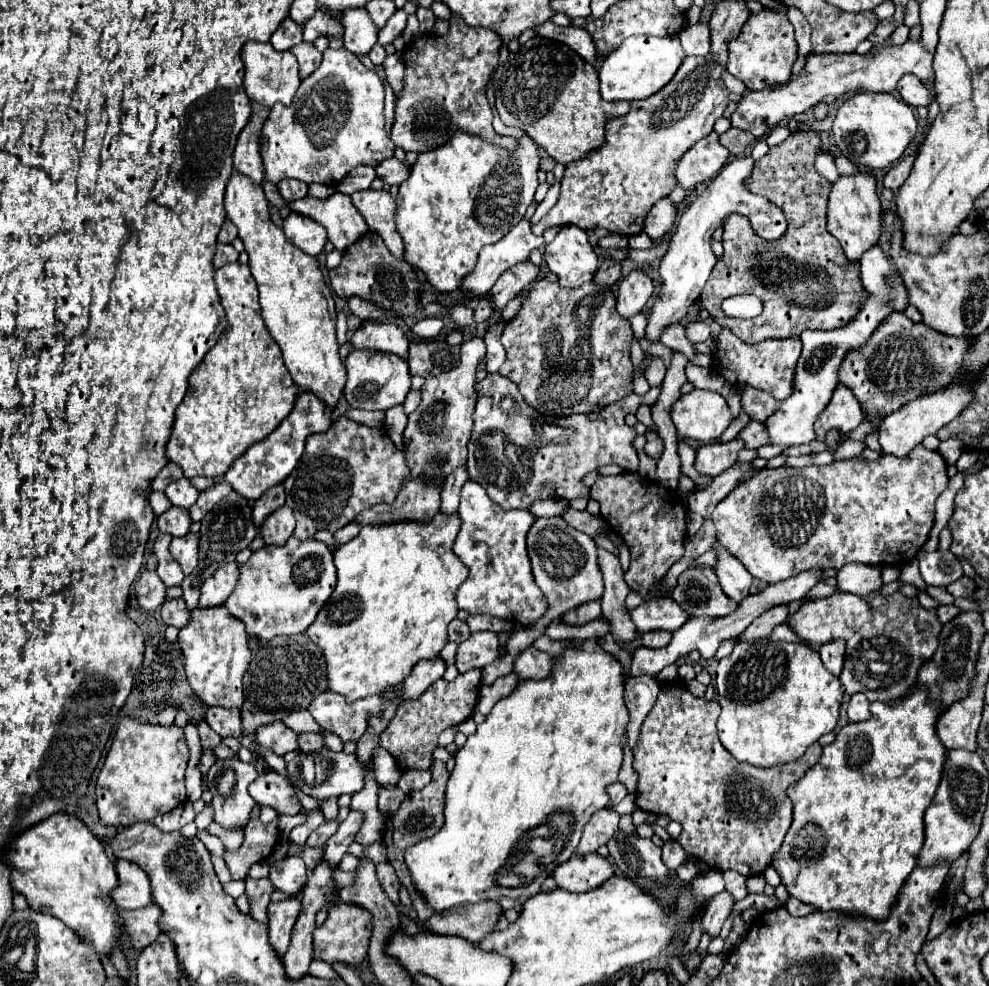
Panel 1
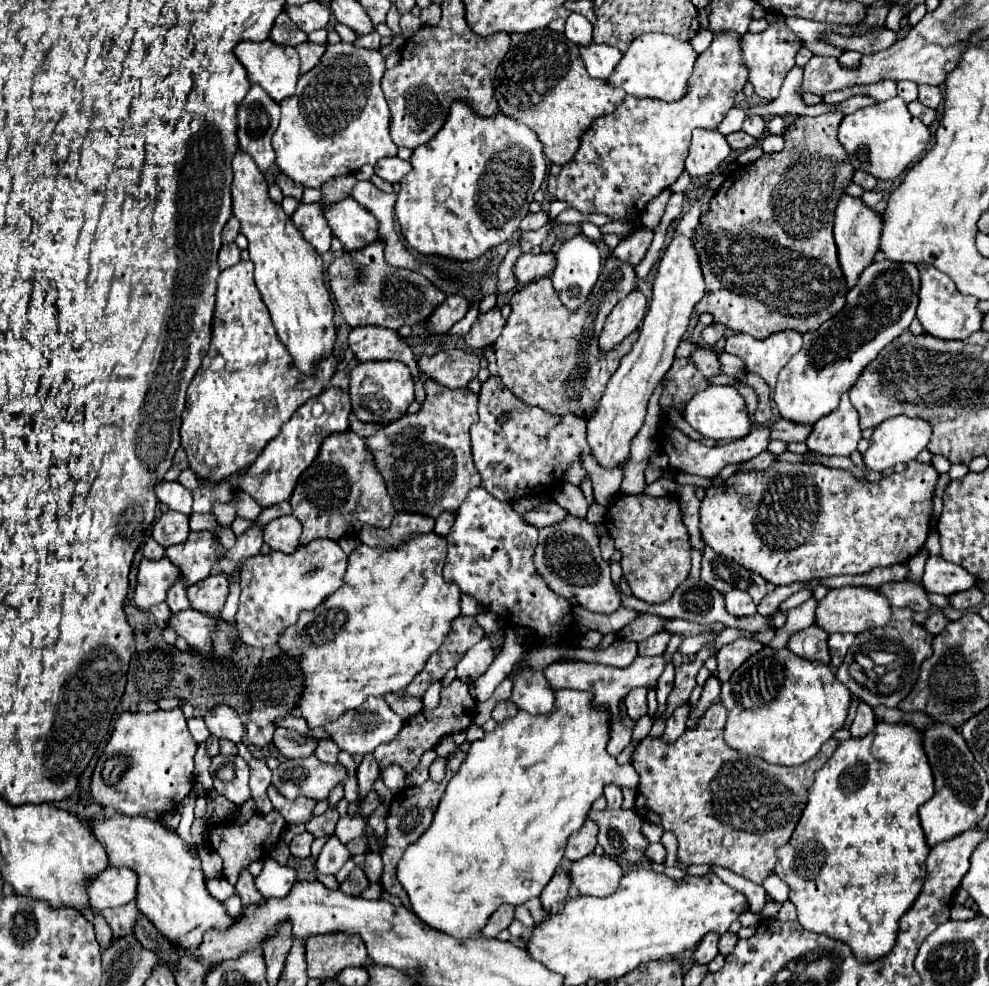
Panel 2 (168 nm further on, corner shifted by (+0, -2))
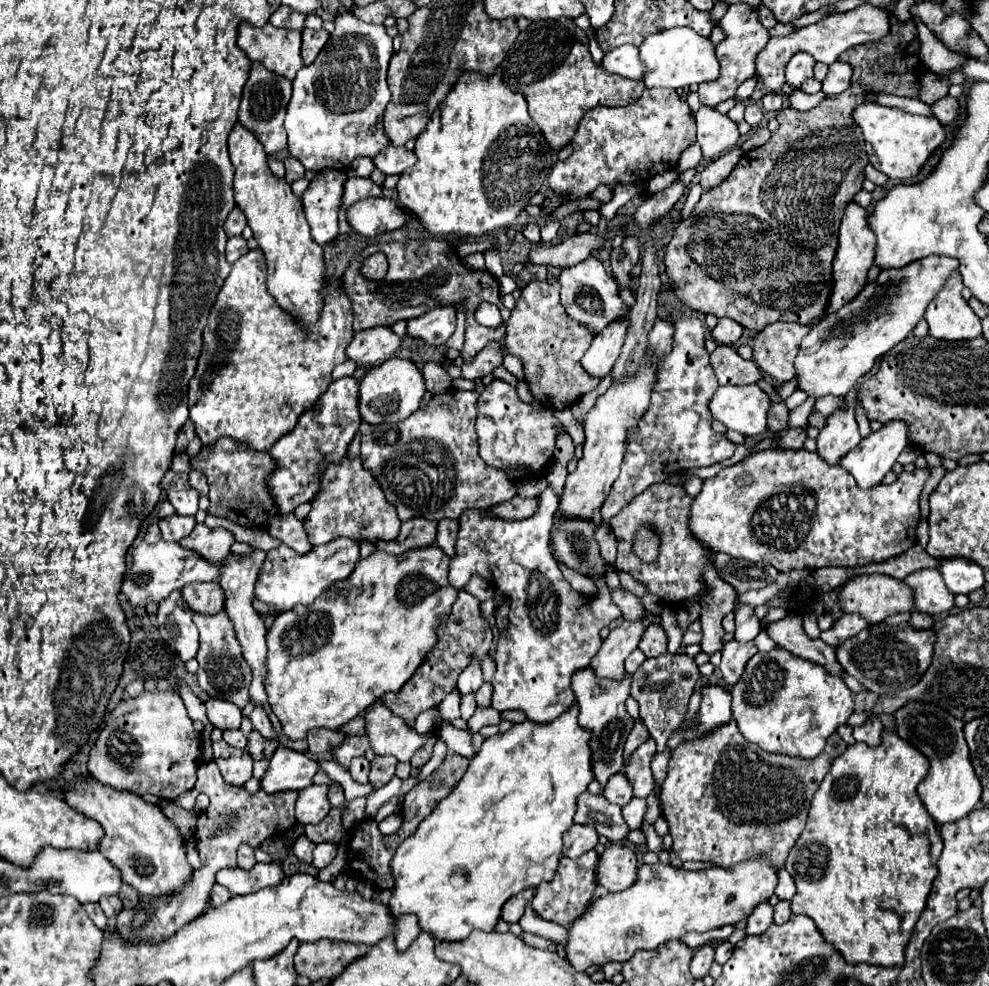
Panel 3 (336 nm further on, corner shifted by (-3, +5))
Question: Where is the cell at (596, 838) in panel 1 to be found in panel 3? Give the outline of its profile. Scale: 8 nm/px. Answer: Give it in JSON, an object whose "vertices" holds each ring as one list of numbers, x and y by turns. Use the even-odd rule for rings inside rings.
{"vertices":[[575,824,563,834,563,856,577,858,597,846,597,830,593,826,581,826]]}

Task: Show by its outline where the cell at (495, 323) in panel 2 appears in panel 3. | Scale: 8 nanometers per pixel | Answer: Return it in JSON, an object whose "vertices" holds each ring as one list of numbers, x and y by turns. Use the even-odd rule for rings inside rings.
{"vertices":[[425,238,425,240,407,240,407,242,385,242,385,244,373,244,361,250,347,266,345,274,341,276,341,288,345,290,347,298,351,300,353,308,353,328,365,330,373,326,391,326,397,320,409,320,417,318,425,312,429,312,433,306,445,306,465,300,467,306,467,328,465,328,465,346,463,346,463,360,471,360,481,348,485,348,493,340,503,340,505,336,505,324,497,328,487,328,477,324,475,310,481,302,491,302,499,306,503,322,511,316,511,312,503,306,497,278,489,272,471,272,463,266,459,260,455,248,443,240,443,238],[383,252,389,260,389,272,385,276,385,282,367,280,359,274,363,258]]}

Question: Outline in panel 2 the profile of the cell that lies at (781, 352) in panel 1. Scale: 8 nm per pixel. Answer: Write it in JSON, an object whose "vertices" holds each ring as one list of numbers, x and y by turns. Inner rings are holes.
{"vertices":[[778,331,766,339,754,339,750,335,738,333,726,337,724,351,744,359,746,371,758,373,774,389,780,369,800,347,802,333,796,331]]}

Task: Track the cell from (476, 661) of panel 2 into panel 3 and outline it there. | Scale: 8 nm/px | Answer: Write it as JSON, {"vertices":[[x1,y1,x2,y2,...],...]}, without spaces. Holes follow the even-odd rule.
{"vertices":[[471,660,469,666,459,674,459,678,457,678,457,688,459,688,461,694,467,694,467,692,475,692,481,684,483,684,481,662,479,662,479,660]]}

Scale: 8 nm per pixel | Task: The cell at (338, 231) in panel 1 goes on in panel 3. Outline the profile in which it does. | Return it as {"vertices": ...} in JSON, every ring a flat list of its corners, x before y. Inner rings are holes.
{"vertices":[[385,196,365,198,347,208,347,222,357,234,365,238,395,230,403,226,405,220,407,216,397,208,397,204,391,198]]}

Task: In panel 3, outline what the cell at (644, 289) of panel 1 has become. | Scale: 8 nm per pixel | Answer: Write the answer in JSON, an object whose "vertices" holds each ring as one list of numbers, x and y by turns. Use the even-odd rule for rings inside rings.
{"vertices":[[619,316,595,336,591,348,581,358,581,364,589,374,603,378,613,368,615,360,621,354,621,346,625,342,627,326,629,326,629,318]]}

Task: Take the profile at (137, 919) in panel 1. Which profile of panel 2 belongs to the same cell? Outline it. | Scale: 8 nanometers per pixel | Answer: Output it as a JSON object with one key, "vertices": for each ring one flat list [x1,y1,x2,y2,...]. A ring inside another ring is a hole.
{"vertices":[[126,903,122,907,116,907,116,909,106,909,102,911,106,923,110,925,114,937,120,937,120,935,130,935,134,931,134,921,138,917,138,907,136,903]]}

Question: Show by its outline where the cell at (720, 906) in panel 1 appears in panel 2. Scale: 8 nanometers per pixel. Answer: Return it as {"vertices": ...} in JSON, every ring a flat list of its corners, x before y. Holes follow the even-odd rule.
{"vertices":[[708,933,708,935,700,941,700,945,696,947,694,961,700,963,700,965,706,965,706,963,710,963,716,955,718,955,718,935,716,935,716,933]]}

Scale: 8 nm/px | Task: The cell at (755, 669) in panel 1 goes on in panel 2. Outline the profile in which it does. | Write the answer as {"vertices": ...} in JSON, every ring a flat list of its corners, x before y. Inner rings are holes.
{"vertices":[[762,649,742,663,742,667,730,677,730,683,722,683,720,701,728,711,724,727,726,745,774,765,802,765,820,751,822,743,826,743,834,731,842,729,852,697,848,687,838,683,836,675,824,663,802,659,790,649]]}

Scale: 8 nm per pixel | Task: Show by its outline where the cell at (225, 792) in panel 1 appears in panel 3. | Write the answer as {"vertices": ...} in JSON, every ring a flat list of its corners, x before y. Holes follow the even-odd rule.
{"vertices":[[223,740,213,742,213,760,231,786,243,786,253,776,253,760,247,750,237,750]]}

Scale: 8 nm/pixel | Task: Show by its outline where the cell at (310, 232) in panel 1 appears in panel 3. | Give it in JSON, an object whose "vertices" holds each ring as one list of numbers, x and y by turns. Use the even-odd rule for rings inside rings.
{"vertices":[[317,172,317,176,311,180,309,188,301,196,305,218,311,226,311,236,321,246,331,242,339,232,337,214,341,208,345,182,345,172]]}

